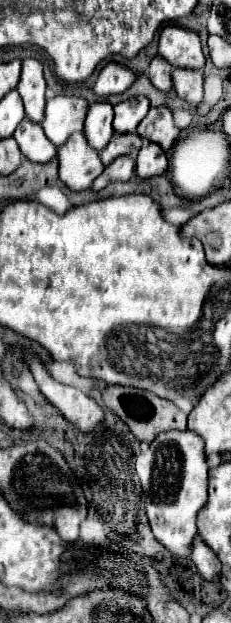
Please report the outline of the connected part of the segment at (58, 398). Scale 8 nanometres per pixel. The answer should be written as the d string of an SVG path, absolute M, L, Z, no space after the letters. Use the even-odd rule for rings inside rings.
M30 356L28 364L40 392L66 416L66 420L74 422L82 432L90 432L96 424L102 422L102 408L82 390L56 382L36 356Z

